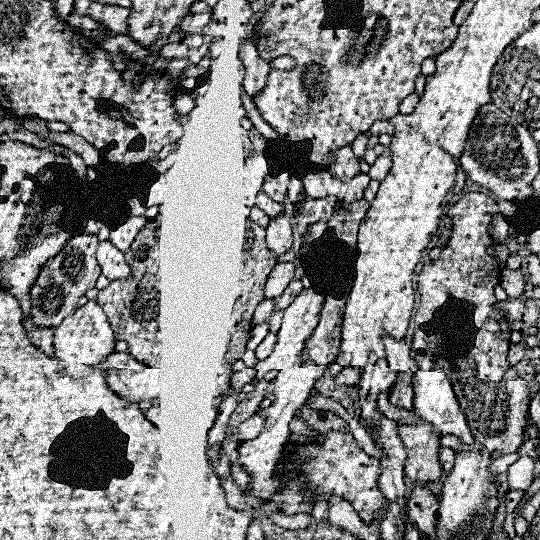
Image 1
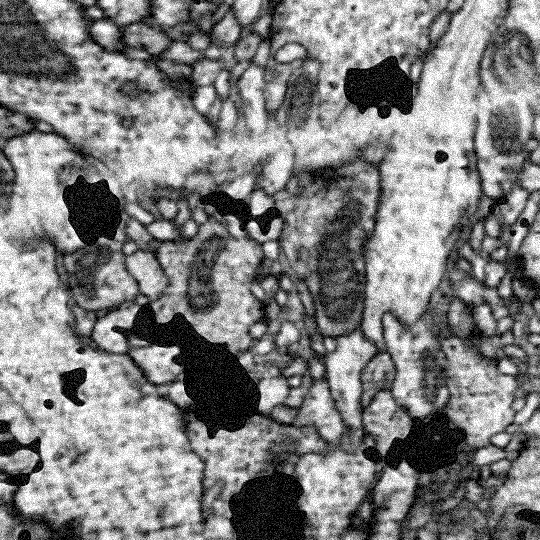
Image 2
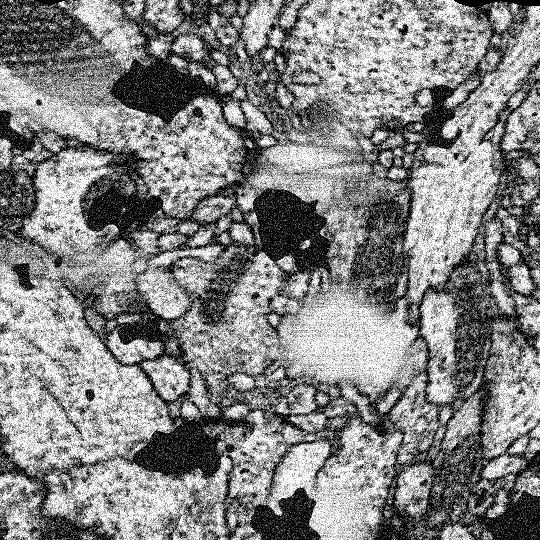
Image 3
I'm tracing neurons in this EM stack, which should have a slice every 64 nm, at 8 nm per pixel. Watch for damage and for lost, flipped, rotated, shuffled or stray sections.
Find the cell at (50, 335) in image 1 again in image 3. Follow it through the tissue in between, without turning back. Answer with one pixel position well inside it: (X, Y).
(97, 321)

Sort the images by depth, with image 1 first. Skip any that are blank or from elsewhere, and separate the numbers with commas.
1, 2, 3

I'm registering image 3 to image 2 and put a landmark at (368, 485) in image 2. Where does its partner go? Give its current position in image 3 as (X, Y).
(385, 494)

